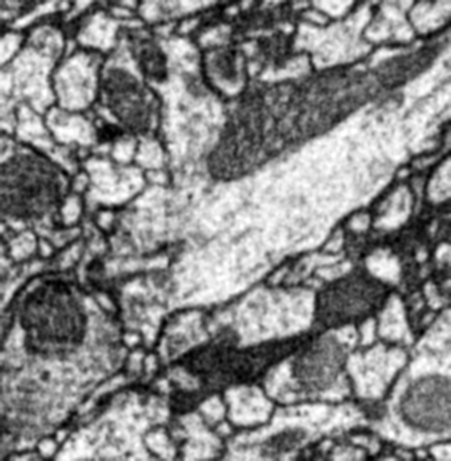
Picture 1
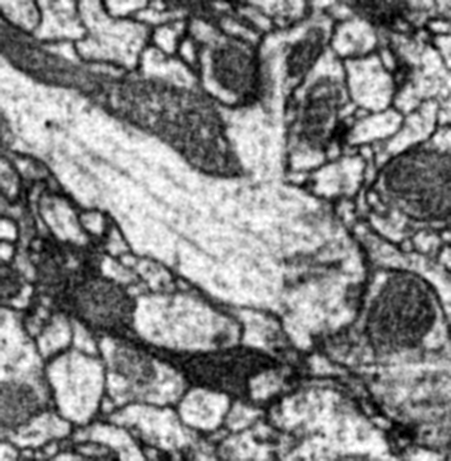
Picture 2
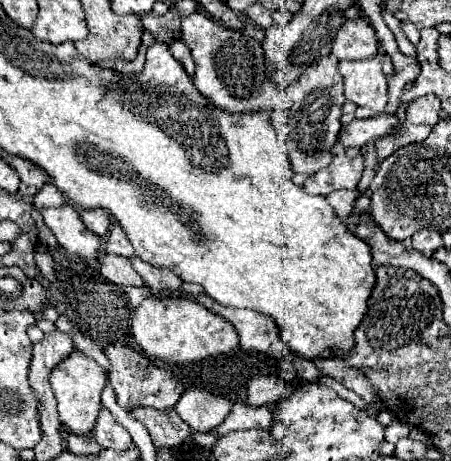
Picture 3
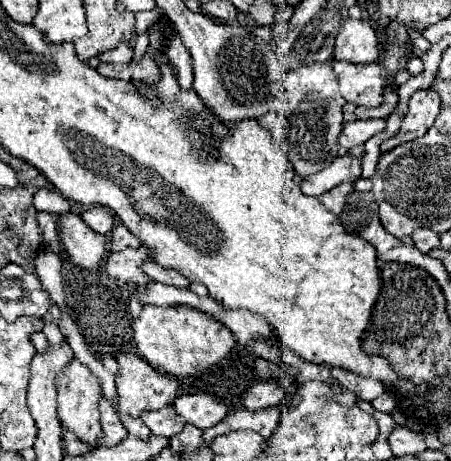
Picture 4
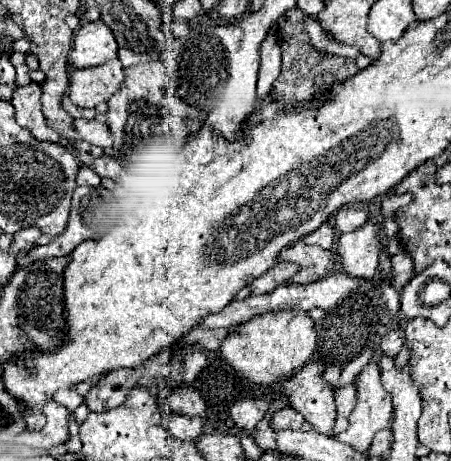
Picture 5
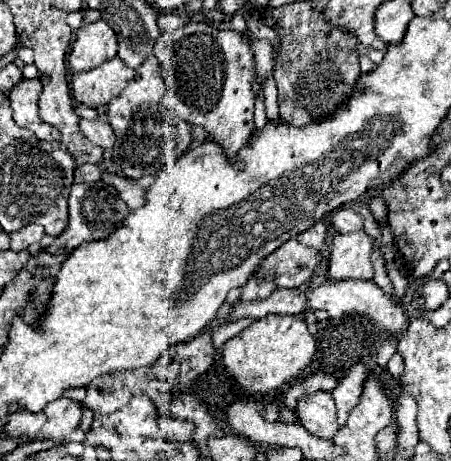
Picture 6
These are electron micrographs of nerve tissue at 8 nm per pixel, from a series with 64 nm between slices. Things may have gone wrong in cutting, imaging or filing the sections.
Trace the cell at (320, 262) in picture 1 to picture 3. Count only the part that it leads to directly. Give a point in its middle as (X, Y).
(158, 278)

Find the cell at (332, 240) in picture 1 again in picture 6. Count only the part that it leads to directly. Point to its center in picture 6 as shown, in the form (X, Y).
(314, 237)

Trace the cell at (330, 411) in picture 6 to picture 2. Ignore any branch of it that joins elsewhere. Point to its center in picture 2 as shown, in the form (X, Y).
(135, 376)

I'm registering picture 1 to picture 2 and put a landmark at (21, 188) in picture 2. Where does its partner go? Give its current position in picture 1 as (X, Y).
(429, 188)

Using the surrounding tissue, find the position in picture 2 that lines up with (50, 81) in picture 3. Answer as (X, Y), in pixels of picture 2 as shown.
(50, 81)

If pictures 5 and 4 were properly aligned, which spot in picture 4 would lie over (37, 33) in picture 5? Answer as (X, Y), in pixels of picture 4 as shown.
(413, 33)

